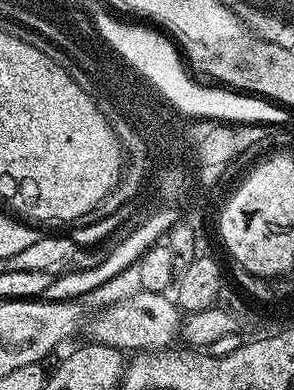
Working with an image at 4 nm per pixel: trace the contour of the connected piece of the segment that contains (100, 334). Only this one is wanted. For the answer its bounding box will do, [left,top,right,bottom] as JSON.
[92,290,183,353]

